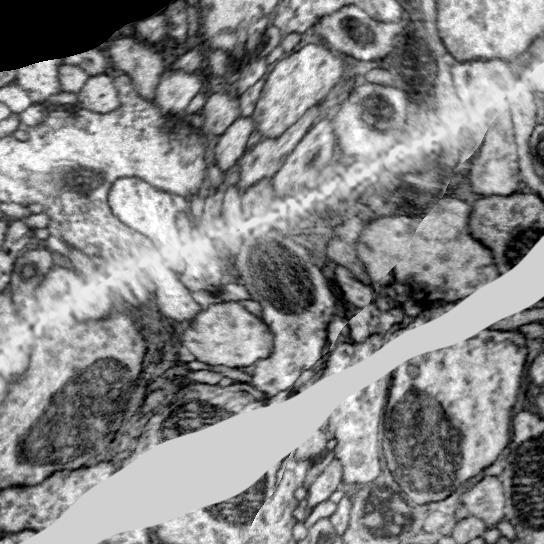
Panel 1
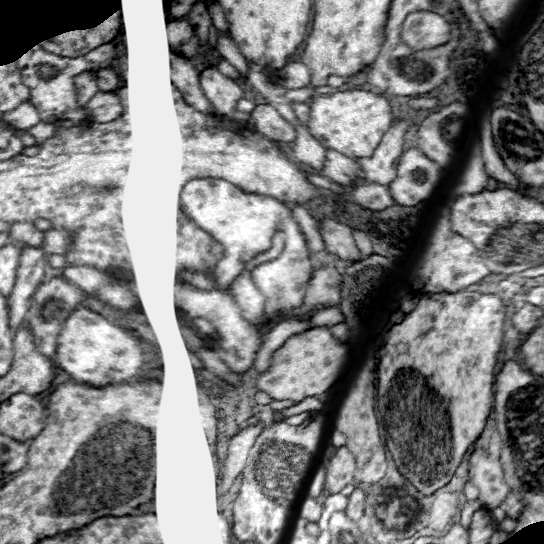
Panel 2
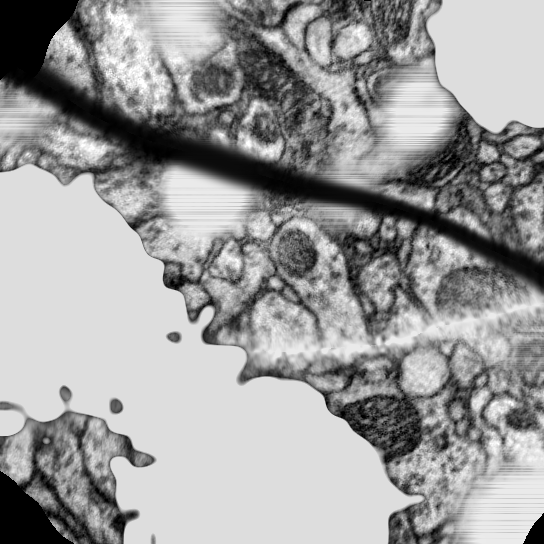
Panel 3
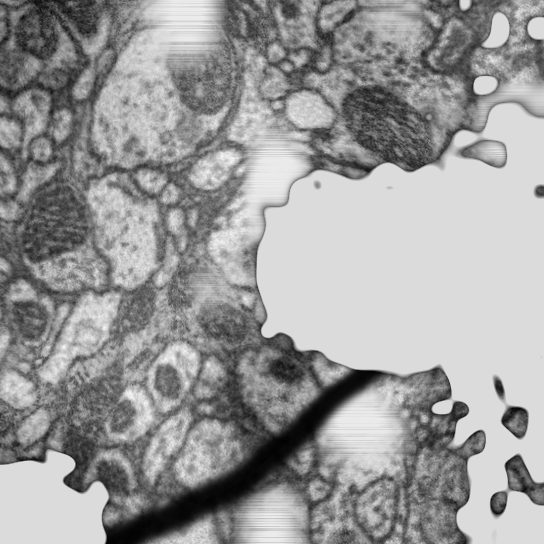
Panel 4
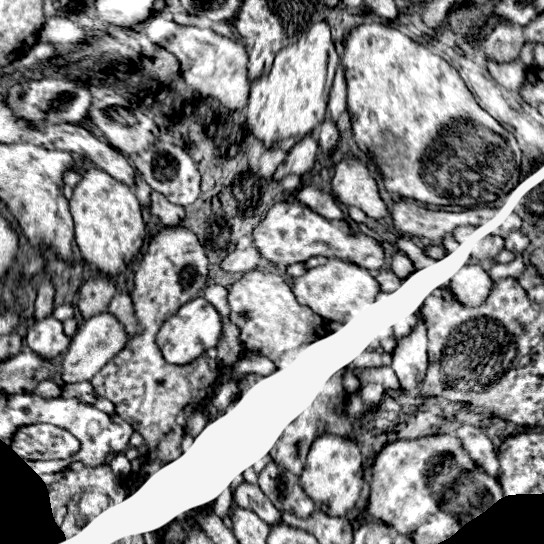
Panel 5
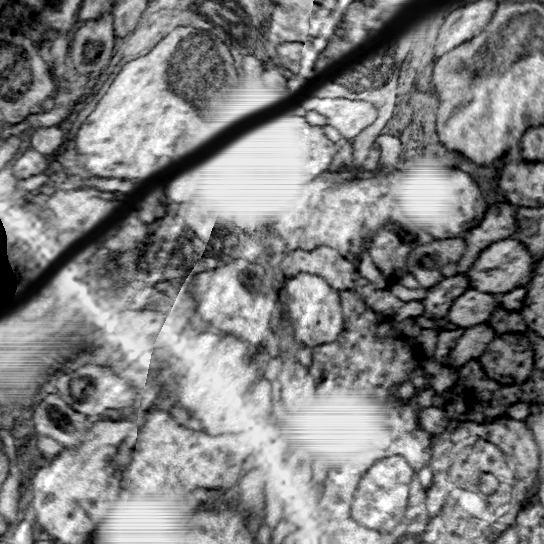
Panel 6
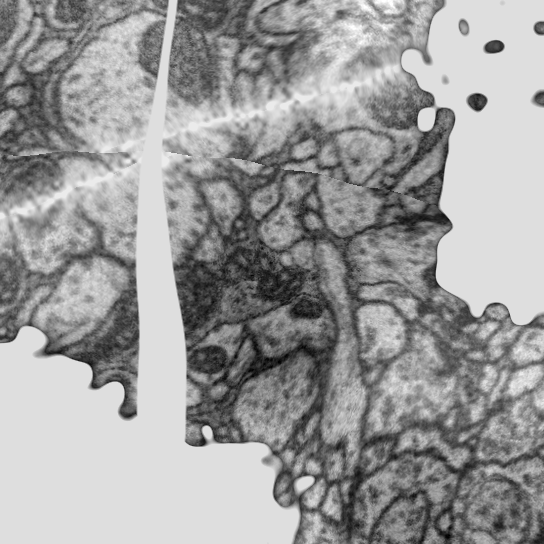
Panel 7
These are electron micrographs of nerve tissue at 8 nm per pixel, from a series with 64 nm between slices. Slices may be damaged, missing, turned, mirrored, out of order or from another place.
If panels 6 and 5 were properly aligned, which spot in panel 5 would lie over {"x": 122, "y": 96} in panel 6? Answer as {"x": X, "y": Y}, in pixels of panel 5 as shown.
{"x": 429, "y": 71}

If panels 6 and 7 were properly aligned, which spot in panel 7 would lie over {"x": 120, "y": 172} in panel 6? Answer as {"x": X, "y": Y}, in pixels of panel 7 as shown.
{"x": 88, "y": 138}

